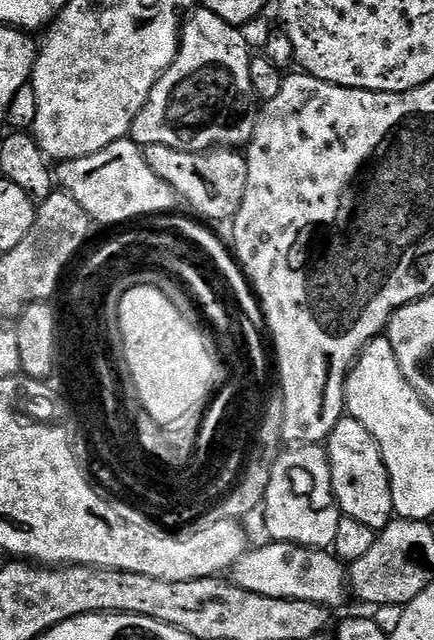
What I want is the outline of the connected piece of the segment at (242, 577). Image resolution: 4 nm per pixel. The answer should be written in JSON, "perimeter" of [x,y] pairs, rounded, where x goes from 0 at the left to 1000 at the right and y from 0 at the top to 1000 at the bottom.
{"perimeter":[[[611,845],[611,853],[574,858],[535,883],[530,908],[565,925],[585,925],[594,931],[622,931],[631,938],[705,938],[714,944],[733,944],[758,950],[776,950],[793,941],[793,927],[806,917],[797,908],[797,884],[772,866],[756,859],[721,859],[714,853],[689,853],[666,847]]]}

